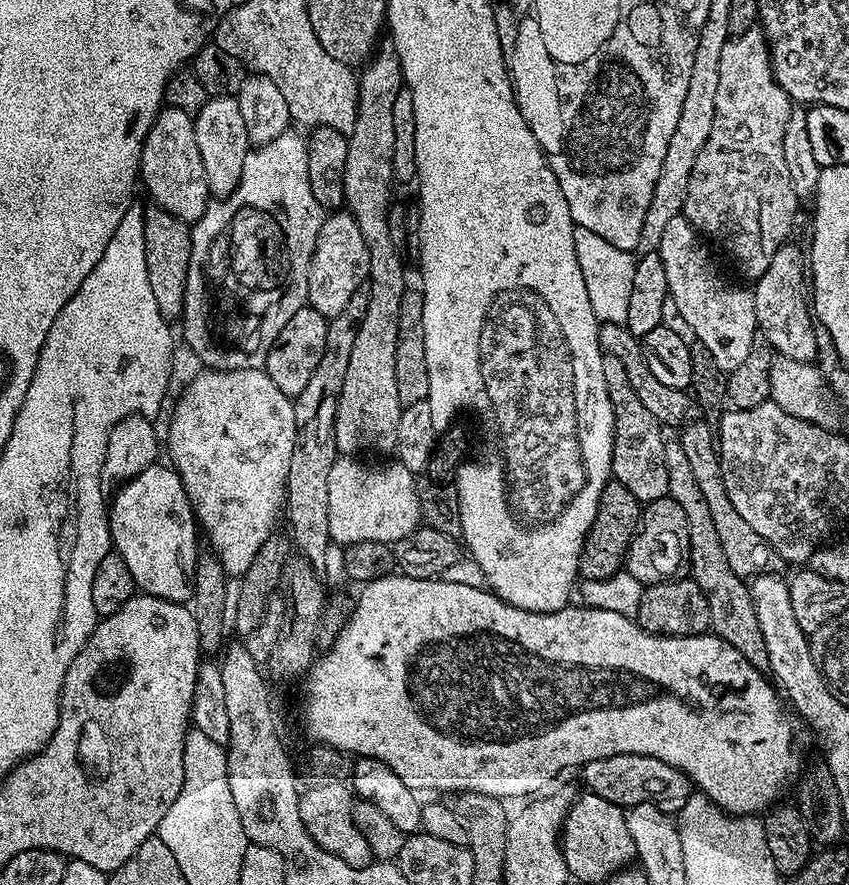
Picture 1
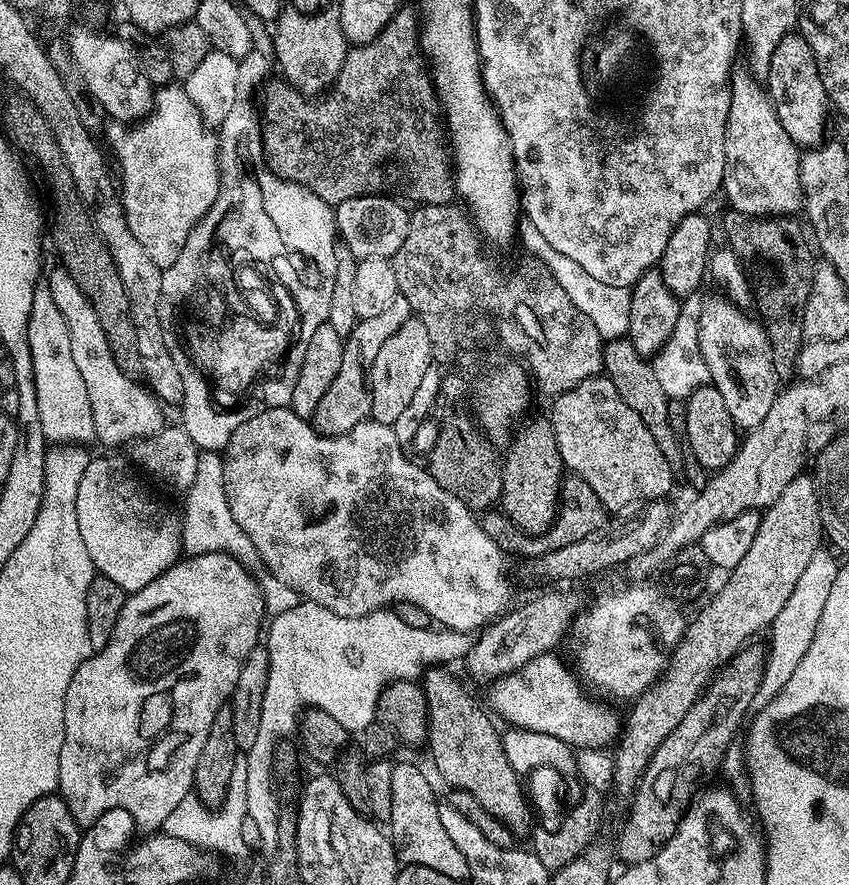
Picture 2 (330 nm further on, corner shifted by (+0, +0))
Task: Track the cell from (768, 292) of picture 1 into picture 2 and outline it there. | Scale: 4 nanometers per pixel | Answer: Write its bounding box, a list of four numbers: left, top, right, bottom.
[722,71,804,216]

